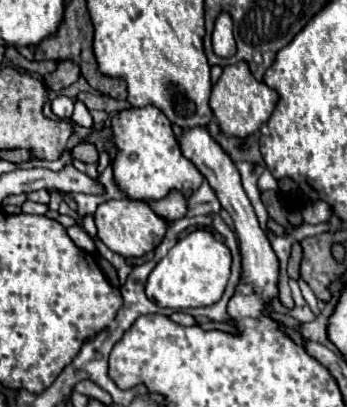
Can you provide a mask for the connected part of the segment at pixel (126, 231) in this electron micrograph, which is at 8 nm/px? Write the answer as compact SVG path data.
M120 198L120 200L108 200L104 204L98 206L96 214L94 214L94 222L98 228L98 238L116 254L122 256L144 256L146 252L154 250L164 234L166 234L166 220L160 218L146 202L142 200L128 200L128 198Z

